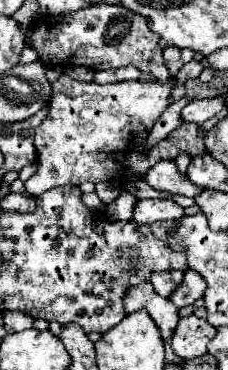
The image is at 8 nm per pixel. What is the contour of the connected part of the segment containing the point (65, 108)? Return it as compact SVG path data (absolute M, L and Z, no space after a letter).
M63 73L53 83L49 113L35 131L39 171L25 183L27 193L37 197L55 185L81 185L85 181L111 181L125 187L133 181L143 181L157 161L177 159L179 153L187 153L189 157L205 155L205 135L197 123L179 125L161 143L147 149L147 135L155 121L181 97L185 97L185 83L179 83L173 77L167 83L123 81L93 85L75 81Z

